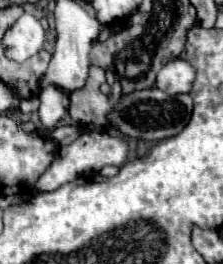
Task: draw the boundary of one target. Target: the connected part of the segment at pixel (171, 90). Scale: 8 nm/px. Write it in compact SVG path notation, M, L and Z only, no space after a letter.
M173 59L169 61L159 73L157 73L157 87L169 95L177 93L189 93L193 87L197 71L193 65L185 59Z

